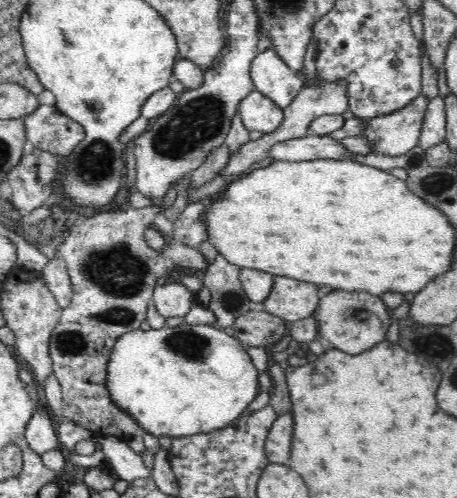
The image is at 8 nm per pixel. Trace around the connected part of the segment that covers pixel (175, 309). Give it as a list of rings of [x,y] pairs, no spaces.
[[[177,282],[156,283],[151,300],[164,318],[176,318],[176,316],[182,318],[197,303],[196,293]]]

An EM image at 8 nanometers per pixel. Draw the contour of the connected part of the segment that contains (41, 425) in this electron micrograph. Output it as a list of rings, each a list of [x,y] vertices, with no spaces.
[[[38,404],[34,408],[26,422],[26,430],[23,431],[29,447],[40,456],[50,450],[56,450],[59,443],[54,426],[43,407],[42,404]]]

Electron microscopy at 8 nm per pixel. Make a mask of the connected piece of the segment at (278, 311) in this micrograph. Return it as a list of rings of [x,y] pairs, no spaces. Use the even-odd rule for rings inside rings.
[[[274,275],[274,286],[263,300],[264,309],[288,324],[312,316],[318,308],[321,297],[313,282],[304,279]]]

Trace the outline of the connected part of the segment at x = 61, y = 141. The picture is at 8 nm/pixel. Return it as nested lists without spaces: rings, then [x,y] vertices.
[[[37,104],[34,111],[23,116],[26,139],[38,149],[42,149],[60,158],[74,152],[85,137],[80,122],[58,109],[58,106]]]

